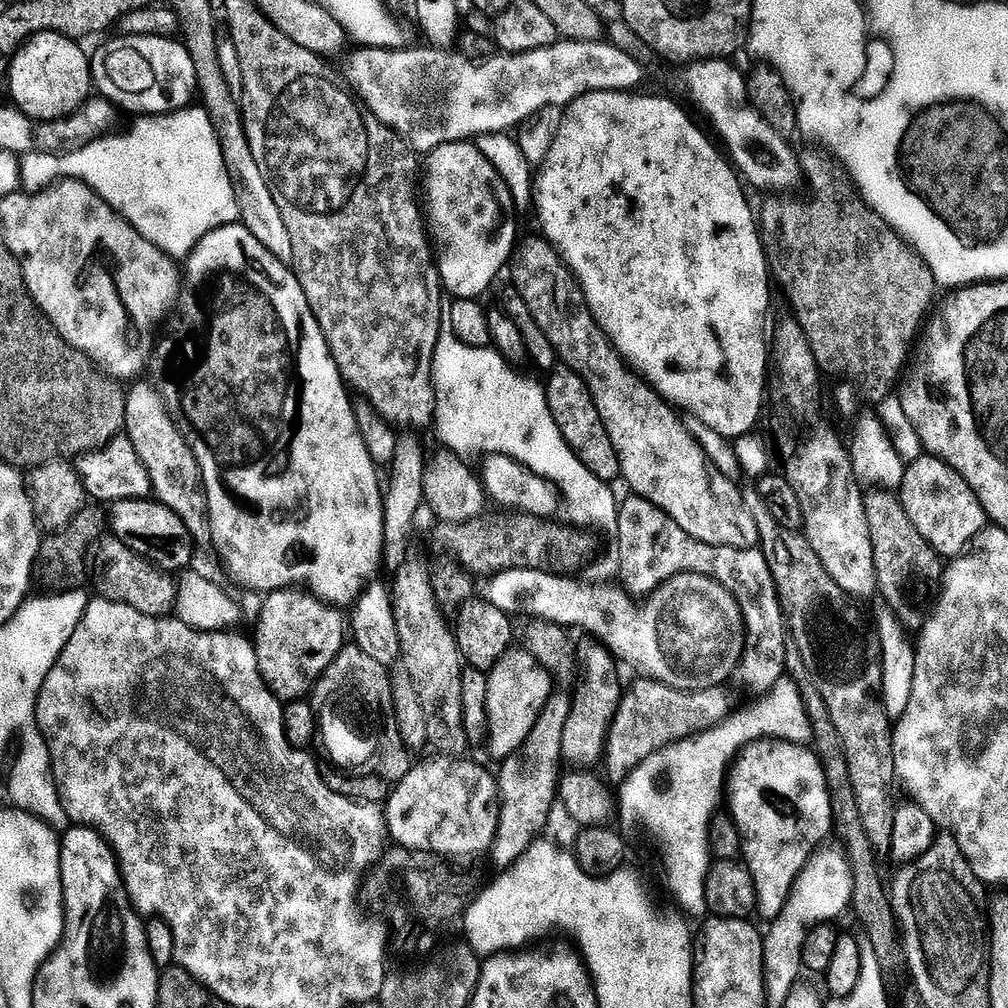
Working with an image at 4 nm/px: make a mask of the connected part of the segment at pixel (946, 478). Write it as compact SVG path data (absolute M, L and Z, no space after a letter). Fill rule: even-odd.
M931 454L920 456L907 468L906 472L903 471L898 486L898 495L913 523L916 524L918 532L929 543L933 551L943 559L952 560L960 556L973 539L987 527L988 519L980 500L970 490L967 481L956 474L944 460ZM964 513L966 513L966 524L958 524ZM950 519L956 524L944 524Z

